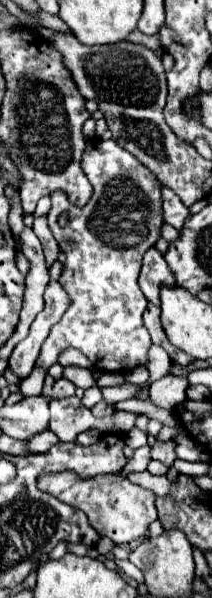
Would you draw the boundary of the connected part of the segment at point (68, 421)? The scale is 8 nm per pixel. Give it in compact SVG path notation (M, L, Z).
M78 397L52 399L50 401L50 431L54 431L60 441L74 441L78 433L97 429L101 433L113 428L114 414L96 418L86 409Z

